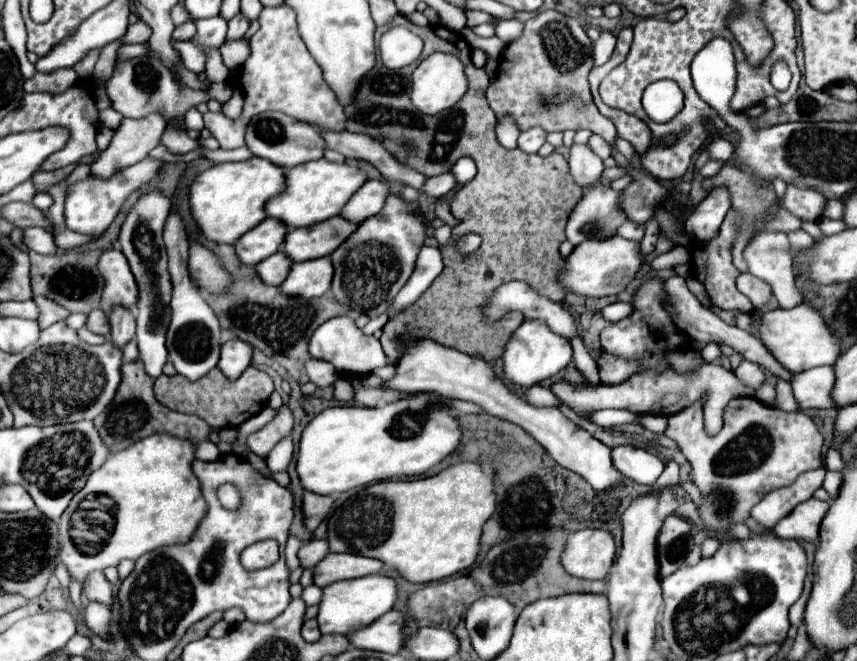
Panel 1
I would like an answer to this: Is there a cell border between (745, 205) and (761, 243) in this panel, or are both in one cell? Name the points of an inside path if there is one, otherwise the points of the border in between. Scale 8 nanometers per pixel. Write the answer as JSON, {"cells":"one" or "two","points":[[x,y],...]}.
{"cells":"two","points":[[748,271],[742,252],[745,245],[752,240],[757,232],[768,229],[773,232],[785,232],[788,234]]}

